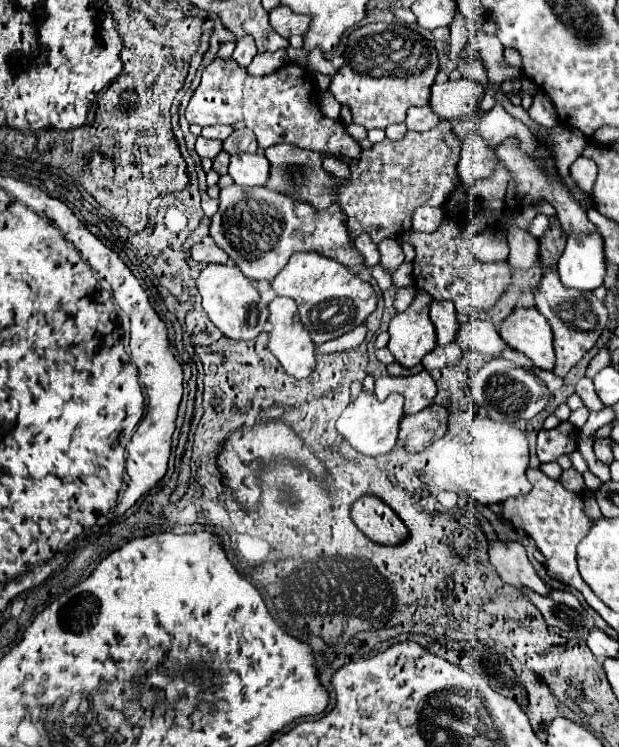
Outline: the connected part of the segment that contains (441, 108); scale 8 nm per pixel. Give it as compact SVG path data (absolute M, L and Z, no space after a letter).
M468 78L434 84L430 96L430 108L442 120L468 118L482 100L482 92L484 88Z

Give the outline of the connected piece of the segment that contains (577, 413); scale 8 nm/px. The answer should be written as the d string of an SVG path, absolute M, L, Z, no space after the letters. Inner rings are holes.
M584 406L584 408L580 408L580 410L574 410L574 412L570 414L568 422L570 422L570 424L574 424L574 428L582 428L582 426L586 424L588 414L590 414L590 410Z

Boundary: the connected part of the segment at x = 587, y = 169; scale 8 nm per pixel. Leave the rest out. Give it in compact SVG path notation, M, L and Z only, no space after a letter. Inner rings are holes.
M580 156L572 166L570 166L570 172L572 172L572 178L578 182L580 190L590 198L592 194L592 184L596 180L596 164L594 160L586 158L586 156Z

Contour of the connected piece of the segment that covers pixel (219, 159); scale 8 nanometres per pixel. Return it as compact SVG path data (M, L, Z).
M222 150L222 152L214 158L214 166L212 166L212 170L216 170L220 176L224 176L224 174L228 172L228 162L230 162L230 154Z

